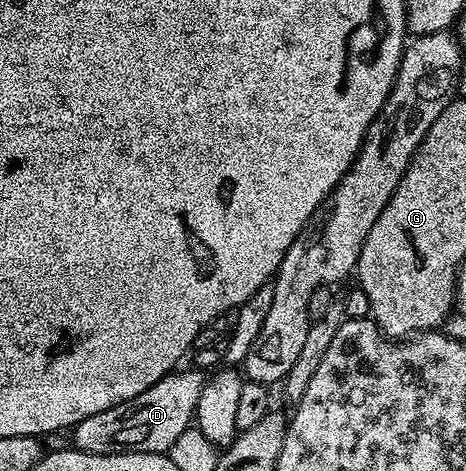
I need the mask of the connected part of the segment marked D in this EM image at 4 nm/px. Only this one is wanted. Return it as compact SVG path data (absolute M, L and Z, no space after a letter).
M183 369L171 371L125 404L115 405L79 422L71 432L74 447L90 454L118 454L125 451L149 451L150 454L156 454L170 451L177 437L190 429L198 397L207 379L202 369Z

